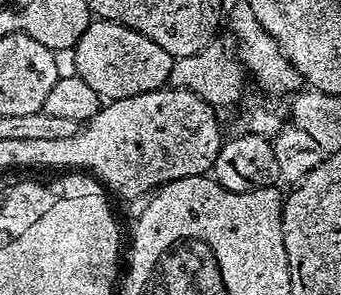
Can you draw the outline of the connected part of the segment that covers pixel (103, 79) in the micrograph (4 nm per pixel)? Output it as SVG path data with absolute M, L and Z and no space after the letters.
M110 20L90 21L74 49L77 76L107 102L164 87L169 81L175 59L146 35Z

